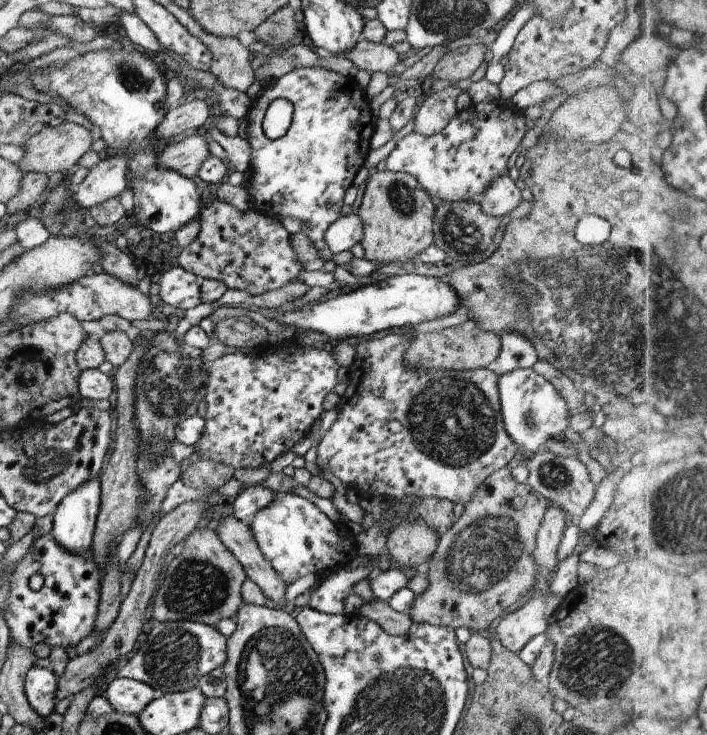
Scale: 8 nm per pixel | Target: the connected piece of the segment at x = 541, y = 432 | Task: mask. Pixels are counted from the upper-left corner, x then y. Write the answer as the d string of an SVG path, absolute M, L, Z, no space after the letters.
M530 367L505 372L498 377L497 383L506 432L512 437L518 446L518 451L525 458L540 451L550 437L564 441L564 432L568 428L568 415L571 411L566 407L561 394L546 377Z

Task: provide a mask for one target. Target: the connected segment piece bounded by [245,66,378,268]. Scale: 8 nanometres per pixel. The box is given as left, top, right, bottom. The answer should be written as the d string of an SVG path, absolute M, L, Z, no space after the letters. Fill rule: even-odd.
M311 66L296 68L272 81L272 88L252 99L249 108L247 144L251 150L251 175L245 187L249 194L250 211L271 216L280 222L284 218L300 220L303 224L301 231L310 238L318 256L324 262L332 260L336 266L346 268L354 260L354 255L351 251L333 253L325 243L325 234L328 227L342 217L340 212L344 206L344 194L370 154L370 138L374 134L377 119L370 109L367 94L358 86L355 77L344 76L321 66ZM276 99L289 100L293 104L293 119L284 136L271 139L264 134L263 118L266 109Z

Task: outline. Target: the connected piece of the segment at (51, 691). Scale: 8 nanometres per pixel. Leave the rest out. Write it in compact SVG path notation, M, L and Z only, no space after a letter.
M32 667L25 676L25 693L29 705L42 717L49 717L54 712L54 707L58 703L57 693L57 676L48 669L42 667Z

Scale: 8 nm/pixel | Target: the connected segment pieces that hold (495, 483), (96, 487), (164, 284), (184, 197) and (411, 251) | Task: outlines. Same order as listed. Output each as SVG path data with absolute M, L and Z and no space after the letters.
M511 468L494 471L468 500L454 524L440 535L434 554L430 557L427 573L428 587L414 597L409 610L413 622L457 629L466 627L471 632L488 633L488 628L504 610L516 604L526 592L536 589L537 562L534 551L537 534L550 502L532 490L531 486L512 478Z
M100 477L82 482L59 502L50 533L65 549L76 554L85 553L93 542L100 503Z
M180 266L164 273L159 285L159 295L164 304L178 308L181 314L203 302L200 279Z
M123 48L120 51L104 49L84 53L66 62L66 64L60 63L59 60L47 66L39 62L31 63L30 65L33 66L35 72L31 79L25 81L25 84L27 85L28 81L32 80L36 90L40 90L40 92L44 92L52 98L54 96L62 97L78 113L86 116L84 121L92 122L100 128L101 138L108 146L108 153L124 153L129 158L128 188L133 192L133 211L138 222L154 230L154 232L164 234L164 232L176 232L191 220L199 220L198 216L203 208L202 192L198 190L193 179L186 178L176 171L161 169L157 164L158 155L152 147L158 140L153 138L156 126L168 112L165 106L167 80L156 64L153 64L152 56L139 49L131 53L124 51Z
M378 167L367 178L358 216L363 224L361 244L366 259L388 265L416 259L419 252L433 244L435 207L430 195L416 178L404 171Z

